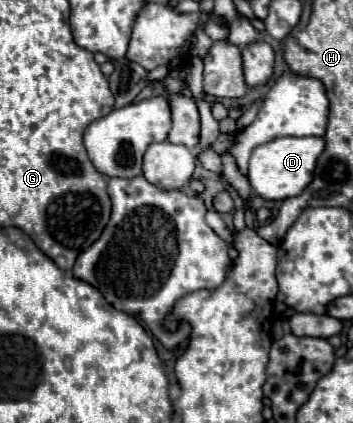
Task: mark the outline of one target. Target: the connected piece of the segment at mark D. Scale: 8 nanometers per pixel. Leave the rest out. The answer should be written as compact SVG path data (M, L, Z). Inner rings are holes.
M277 138L267 144L261 144L253 150L249 160L247 178L251 190L263 200L285 200L303 192L303 188L313 180L313 170L319 154L325 148L323 138Z

